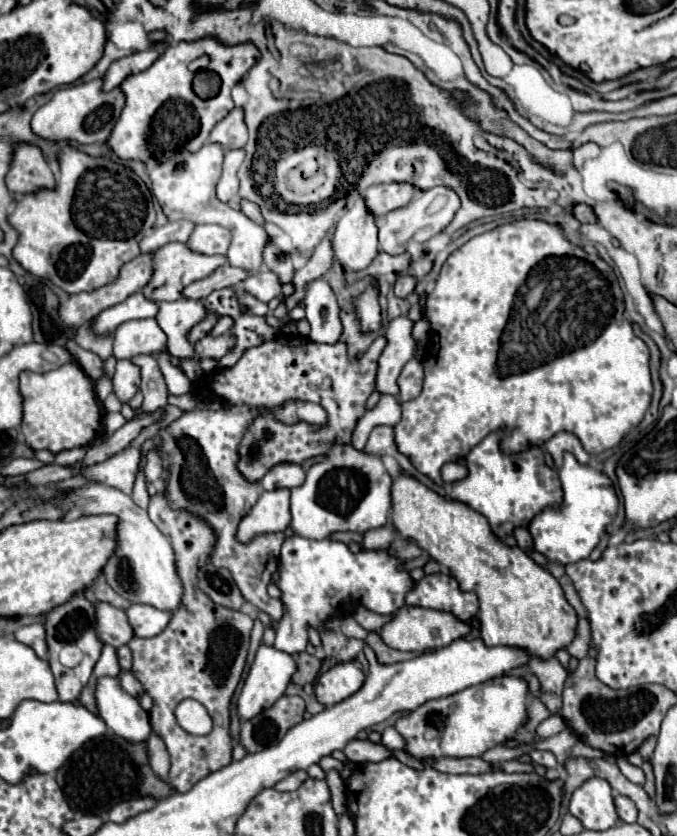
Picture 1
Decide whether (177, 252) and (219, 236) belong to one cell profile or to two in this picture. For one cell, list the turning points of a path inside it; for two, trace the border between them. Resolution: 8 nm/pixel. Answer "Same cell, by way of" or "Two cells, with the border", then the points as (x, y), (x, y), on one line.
Two cells, with the border (186, 244), (188, 246), (188, 249), (190, 249), (190, 251), (194, 251), (195, 254), (227, 256)

